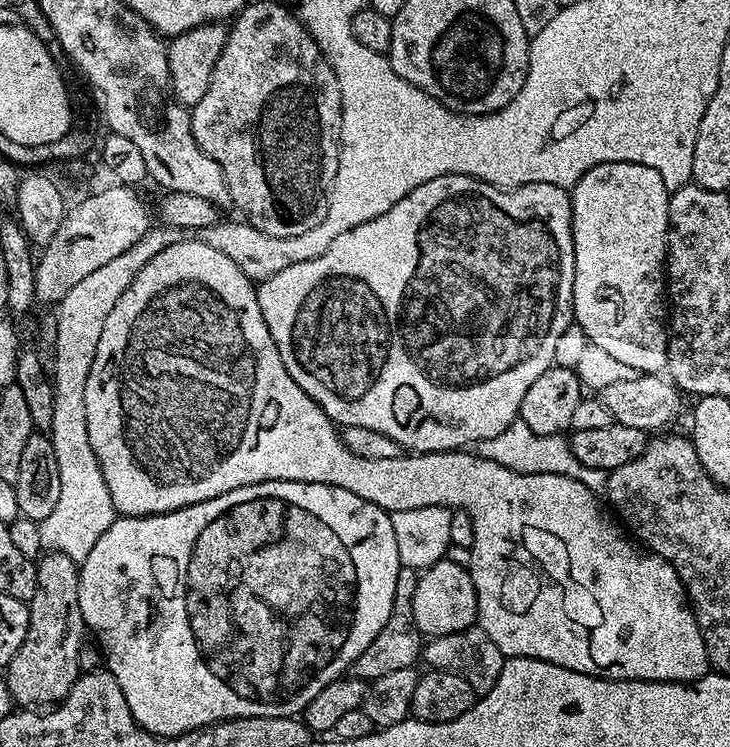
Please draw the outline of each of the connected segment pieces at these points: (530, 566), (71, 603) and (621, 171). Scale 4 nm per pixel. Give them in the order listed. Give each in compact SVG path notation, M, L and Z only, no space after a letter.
M182 238L177 244L166 246L166 250L154 254L154 258L150 258L150 262L146 262L142 270L138 270L134 282L130 282L122 298L114 302L106 322L102 322L102 338L98 338L94 366L90 366L90 374L86 378L86 430L90 430L90 446L98 458L106 490L110 490L110 498L120 516L162 516L165 512L206 502L210 498L218 498L218 494L226 494L230 490L238 490L242 486L250 486L263 480L301 480L311 484L333 484L342 490L350 490L350 494L358 494L358 498L366 498L366 502L389 514L402 510L418 510L422 506L459 510L472 519L474 530L470 571L476 591L476 624L486 630L486 634L490 634L490 642L494 642L494 646L498 646L498 650L502 650L506 658L534 658L550 662L554 666L562 666L566 670L598 676L602 680L657 680L663 684L690 684L709 675L706 642L674 566L656 553L633 543L625 529L607 511L604 513L600 509L600 504L596 501L597 493L569 476L522 474L506 466L498 466L498 462L493 460L483 460L472 450L418 452L385 460L358 458L358 454L345 446L337 425L321 410L318 402L311 400L302 390L302 386L298 386L298 382L290 378L282 362L282 354L278 354L278 346L274 346L274 338L270 338L270 330L262 318L256 289L257 285L253 280L242 274L242 270L238 270L238 266L234 266L234 262L226 258L226 254L214 250L214 246L206 246L206 242L199 238Z
M45 551L39 557L34 598L28 604L26 638L6 669L8 689L17 705L55 706L82 675L80 651L86 646L86 625L82 606L78 606L79 581L80 564L66 554Z
M602 162L570 190L572 237L574 238L575 323L586 330L588 343L606 350L616 362L632 366L641 374L660 374L668 366L666 323L666 253L668 250L669 190L658 170L634 162Z

